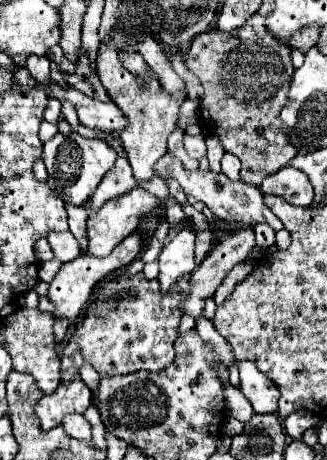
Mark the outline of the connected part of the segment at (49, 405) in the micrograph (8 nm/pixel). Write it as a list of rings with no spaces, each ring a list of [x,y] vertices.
[[[76,376],[68,386],[58,386],[58,390],[50,396],[44,396],[34,412],[40,418],[40,428],[50,430],[60,424],[66,414],[84,414],[92,402],[90,388]]]

